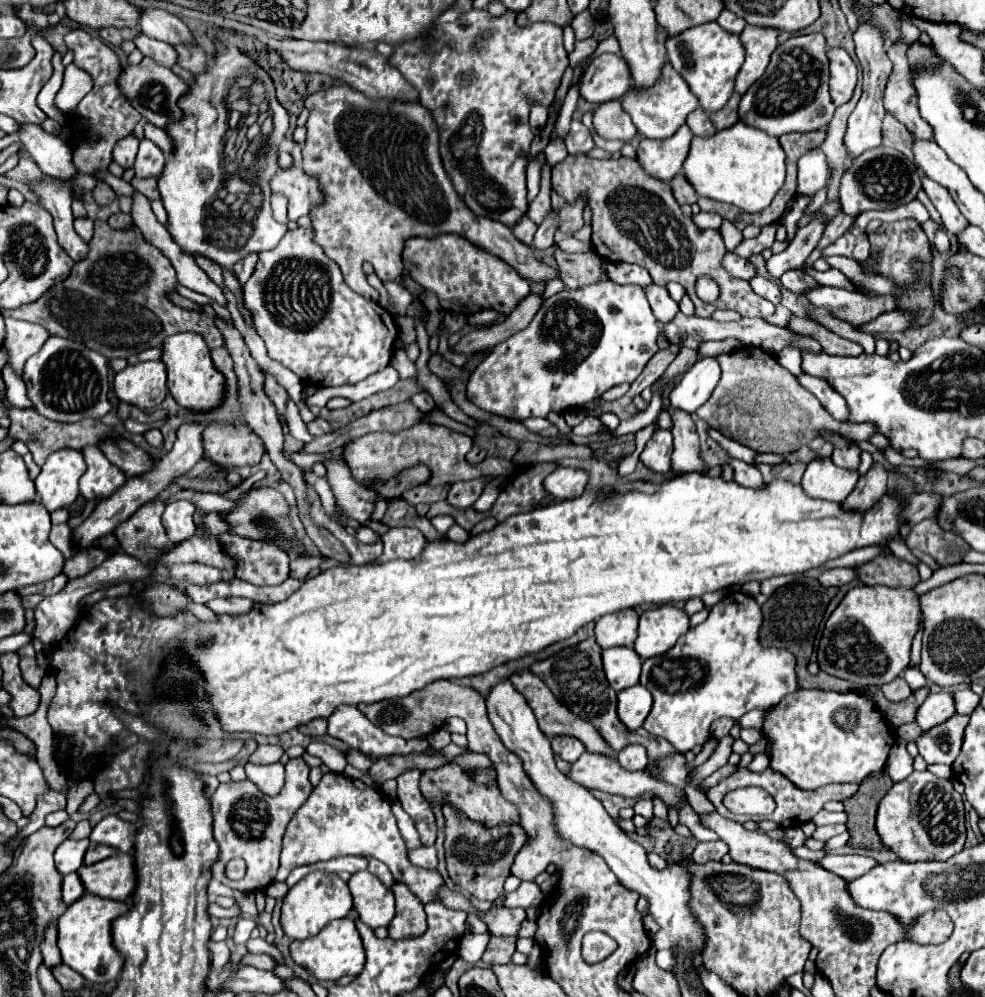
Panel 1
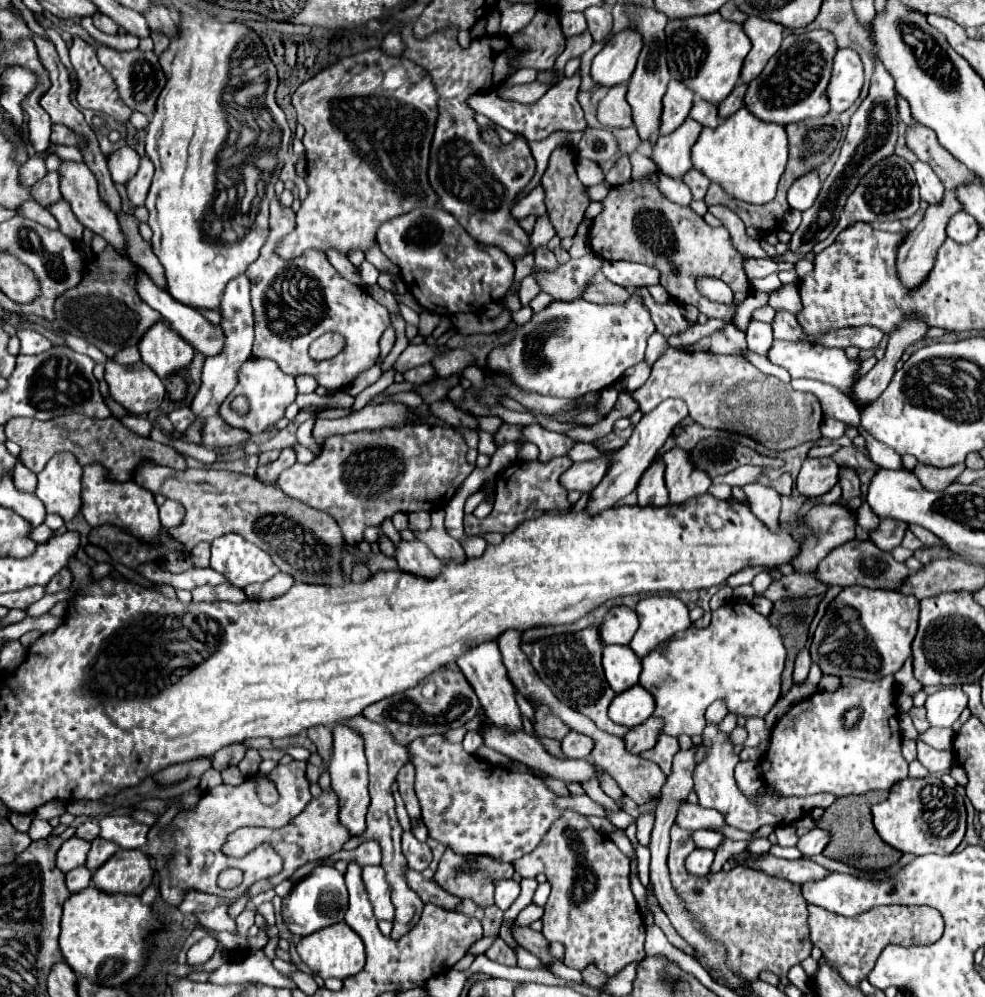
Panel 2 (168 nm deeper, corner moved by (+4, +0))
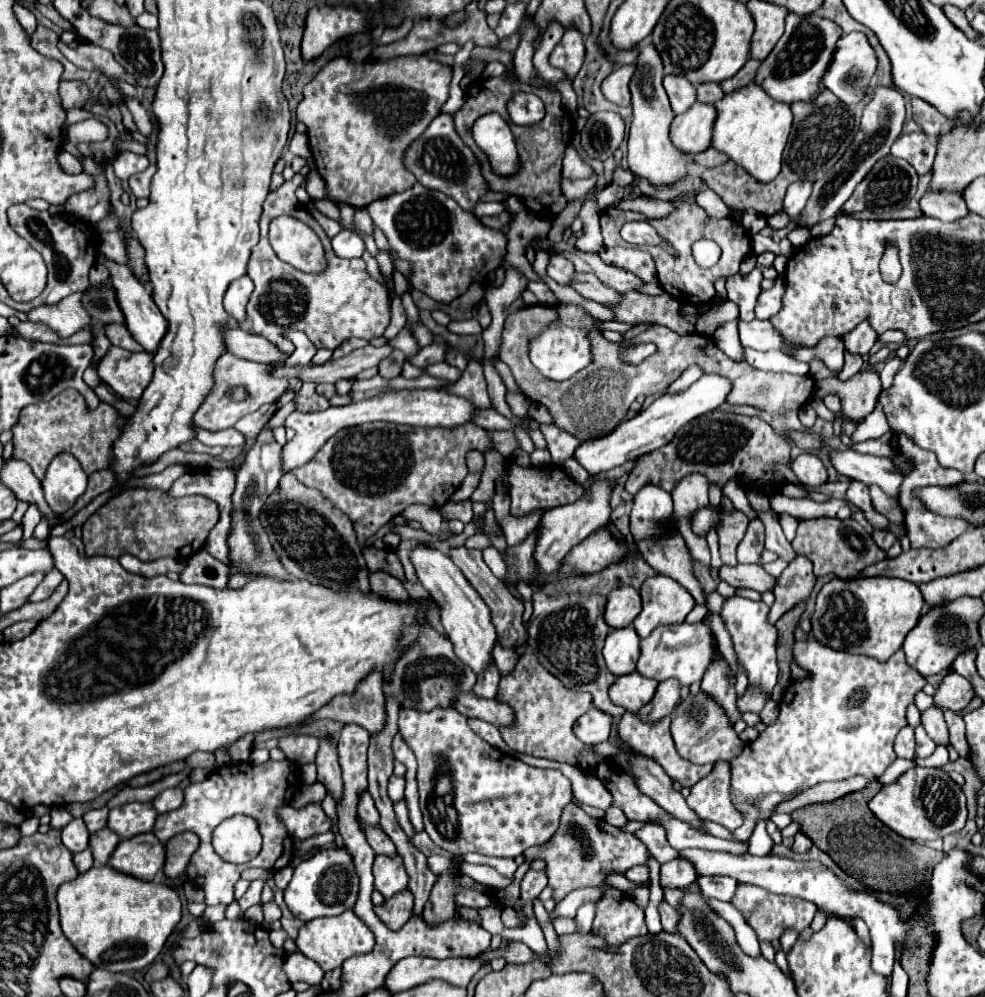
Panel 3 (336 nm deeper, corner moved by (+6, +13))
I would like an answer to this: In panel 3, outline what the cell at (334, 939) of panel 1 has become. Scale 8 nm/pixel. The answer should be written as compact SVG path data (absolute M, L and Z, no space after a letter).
M346 910L340 916L316 918L316 920L306 922L300 928L300 934L296 938L296 946L306 958L314 960L326 972L326 970L334 970L334 968L342 966L344 960L350 956L368 954L374 948L374 934L352 910Z

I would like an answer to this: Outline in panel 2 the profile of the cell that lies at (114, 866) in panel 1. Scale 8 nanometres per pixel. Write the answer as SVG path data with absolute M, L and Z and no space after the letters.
M134 849L134 851L116 851L104 867L98 867L92 873L92 883L96 889L104 893L126 893L126 895L140 895L144 887L152 881L152 867L148 857Z

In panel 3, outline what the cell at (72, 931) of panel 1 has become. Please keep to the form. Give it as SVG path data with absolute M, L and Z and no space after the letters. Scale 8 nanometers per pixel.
M92 866L88 872L78 878L66 882L58 890L58 906L60 906L60 924L64 936L72 942L72 946L88 958L96 968L104 968L108 972L130 972L142 970L154 962L160 954L164 942L180 922L180 898L178 892L166 884L146 882L128 874L114 870L112 866Z

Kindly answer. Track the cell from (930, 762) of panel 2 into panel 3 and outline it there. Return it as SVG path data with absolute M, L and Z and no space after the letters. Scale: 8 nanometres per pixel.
M918 726L916 728L916 756L926 758L926 756L930 756L934 752L934 748L936 748L934 740L926 734L926 730L922 726Z

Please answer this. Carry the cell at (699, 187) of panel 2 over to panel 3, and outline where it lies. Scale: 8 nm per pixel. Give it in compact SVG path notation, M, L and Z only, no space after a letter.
M708 148L708 150L700 152L700 154L696 154L694 160L696 160L696 164L698 164L700 168L714 168L714 166L720 166L720 164L728 162L726 154L720 154L720 152L714 150L714 148Z

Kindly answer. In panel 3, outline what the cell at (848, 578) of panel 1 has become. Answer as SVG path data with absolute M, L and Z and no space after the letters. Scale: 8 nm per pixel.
M738 564L734 568L722 566L718 570L718 576L720 576L720 580L728 582L734 588L752 588L760 594L766 592L766 590L772 590L772 586L774 586L774 578L768 576L764 572L764 568L758 566L758 564L752 564L752 566Z

